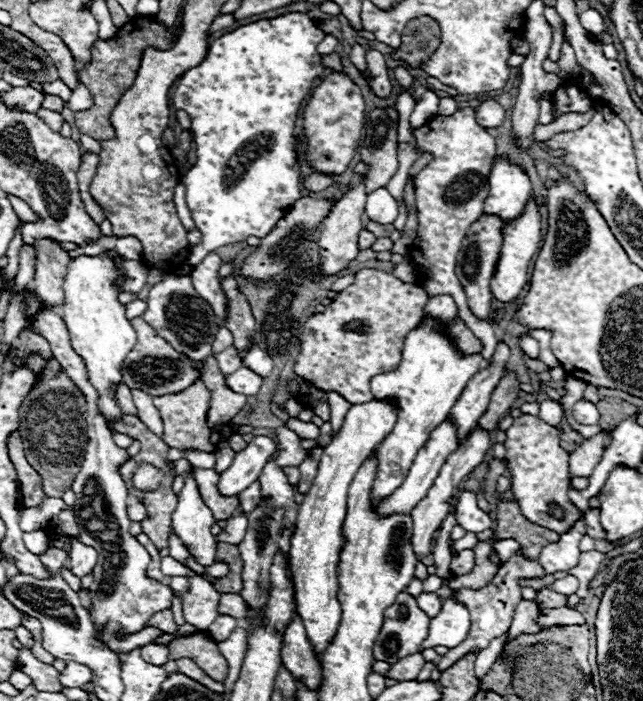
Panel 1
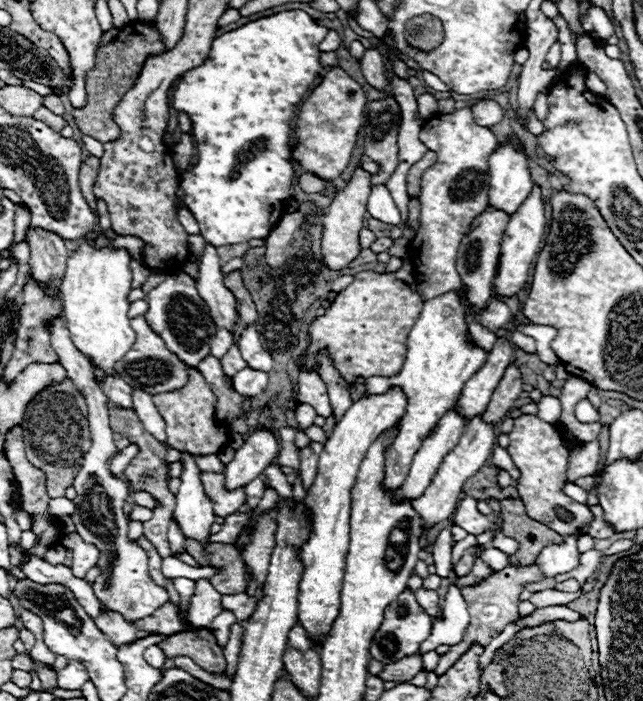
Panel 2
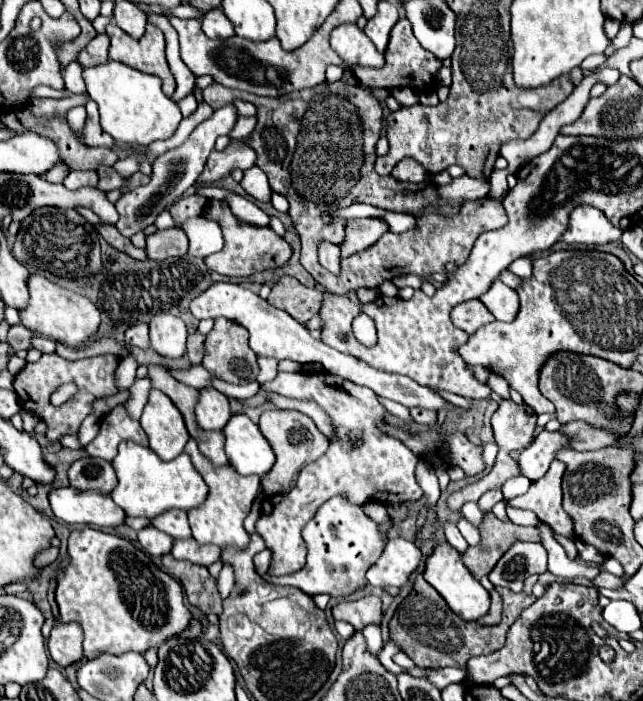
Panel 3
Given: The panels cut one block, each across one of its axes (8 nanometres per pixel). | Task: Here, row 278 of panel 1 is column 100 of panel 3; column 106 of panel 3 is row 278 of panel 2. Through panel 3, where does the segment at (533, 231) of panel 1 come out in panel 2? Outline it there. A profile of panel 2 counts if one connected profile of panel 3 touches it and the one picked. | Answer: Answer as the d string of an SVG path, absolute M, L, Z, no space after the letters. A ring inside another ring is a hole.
M538 184L532 186L532 192L528 194L528 198L520 204L520 208L512 214L506 234L502 238L502 252L500 252L500 262L498 262L498 274L494 276L492 284L496 288L496 292L506 298L506 296L514 296L518 294L526 280L528 280L528 270L534 264L536 256L542 250L544 244L544 230L546 230L546 216L544 216L544 198L542 198L542 190Z

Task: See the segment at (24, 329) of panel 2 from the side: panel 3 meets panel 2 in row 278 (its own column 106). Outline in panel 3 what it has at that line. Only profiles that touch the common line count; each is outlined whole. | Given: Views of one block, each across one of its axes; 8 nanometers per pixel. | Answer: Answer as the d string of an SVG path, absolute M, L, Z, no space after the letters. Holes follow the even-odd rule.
M116 24L106 26L106 34L110 36L110 58L128 64L130 68L138 68L140 72L154 74L162 80L162 90L166 96L174 94L176 82L168 68L164 54L164 34L154 24L146 26L146 34L140 40L130 38Z

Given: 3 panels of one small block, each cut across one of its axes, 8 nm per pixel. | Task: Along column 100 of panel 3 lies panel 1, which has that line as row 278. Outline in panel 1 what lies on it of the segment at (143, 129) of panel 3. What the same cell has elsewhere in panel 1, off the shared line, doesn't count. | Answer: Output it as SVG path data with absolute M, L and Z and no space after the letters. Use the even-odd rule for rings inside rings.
M76 256L70 260L68 274L64 278L64 304L62 304L62 320L68 326L70 342L74 350L84 358L90 374L90 382L100 394L100 410L108 418L108 424L112 418L120 416L122 410L114 402L114 386L122 380L120 366L126 358L126 354L136 344L136 332L126 318L126 306L118 300L118 294L122 290L114 288L114 280L124 280L122 272L116 268L114 260L108 256Z

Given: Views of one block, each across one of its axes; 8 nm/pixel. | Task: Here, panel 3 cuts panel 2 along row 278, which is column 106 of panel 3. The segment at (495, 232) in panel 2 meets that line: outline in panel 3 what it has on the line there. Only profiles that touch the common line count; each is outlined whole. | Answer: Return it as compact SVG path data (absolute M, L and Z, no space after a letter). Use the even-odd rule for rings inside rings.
M84 456L70 466L68 478L70 486L76 490L100 490L100 492L112 492L112 488L118 482L110 462L90 456Z

